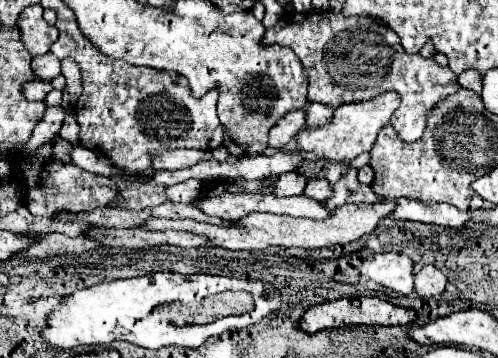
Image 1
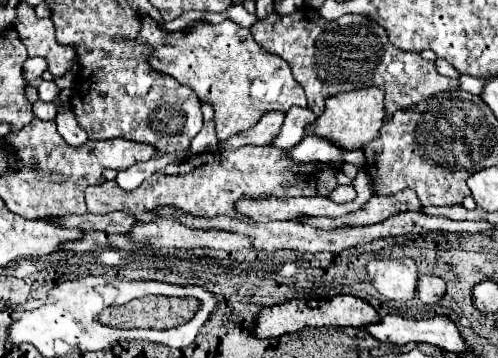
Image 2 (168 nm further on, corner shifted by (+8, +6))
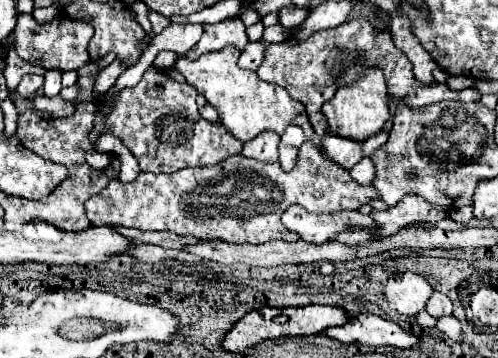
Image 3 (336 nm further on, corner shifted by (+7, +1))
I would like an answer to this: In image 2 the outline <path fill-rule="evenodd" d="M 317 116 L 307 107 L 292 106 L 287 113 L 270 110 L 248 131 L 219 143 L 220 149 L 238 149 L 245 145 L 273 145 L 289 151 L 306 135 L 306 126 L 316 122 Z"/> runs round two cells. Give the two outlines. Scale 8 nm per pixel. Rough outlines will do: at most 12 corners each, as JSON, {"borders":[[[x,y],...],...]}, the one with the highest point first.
{"borders":[[[292,106],[272,145],[289,151],[316,122],[309,108]],[[270,110],[248,131],[219,143],[220,149],[272,145],[286,113]]]}

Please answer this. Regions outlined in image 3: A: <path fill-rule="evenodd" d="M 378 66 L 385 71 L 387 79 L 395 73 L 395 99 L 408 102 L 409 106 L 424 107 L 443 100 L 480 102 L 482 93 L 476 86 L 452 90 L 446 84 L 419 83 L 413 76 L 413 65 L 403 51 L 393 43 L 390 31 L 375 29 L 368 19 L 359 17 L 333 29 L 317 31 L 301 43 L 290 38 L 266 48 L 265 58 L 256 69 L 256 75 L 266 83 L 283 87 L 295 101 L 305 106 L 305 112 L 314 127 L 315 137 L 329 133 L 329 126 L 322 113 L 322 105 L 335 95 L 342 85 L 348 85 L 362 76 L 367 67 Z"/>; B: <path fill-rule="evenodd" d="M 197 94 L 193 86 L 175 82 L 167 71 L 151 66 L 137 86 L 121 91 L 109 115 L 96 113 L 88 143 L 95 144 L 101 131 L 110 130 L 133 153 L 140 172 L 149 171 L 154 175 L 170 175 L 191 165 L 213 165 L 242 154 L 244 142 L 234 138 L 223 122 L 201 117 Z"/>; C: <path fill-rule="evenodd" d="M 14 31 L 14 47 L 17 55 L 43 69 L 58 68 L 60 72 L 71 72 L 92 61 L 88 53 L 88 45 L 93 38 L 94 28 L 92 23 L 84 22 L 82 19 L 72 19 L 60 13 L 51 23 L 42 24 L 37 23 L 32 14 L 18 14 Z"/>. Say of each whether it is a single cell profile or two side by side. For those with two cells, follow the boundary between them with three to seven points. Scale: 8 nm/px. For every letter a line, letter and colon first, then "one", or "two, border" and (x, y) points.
A: one
B: one
C: one

